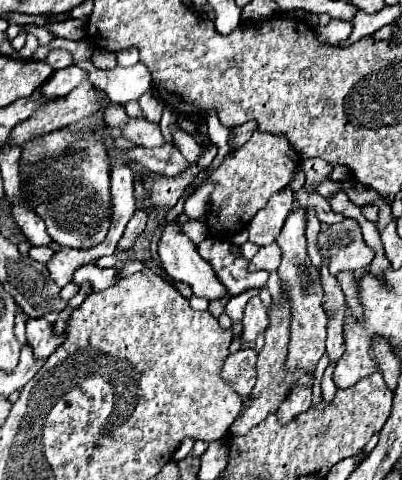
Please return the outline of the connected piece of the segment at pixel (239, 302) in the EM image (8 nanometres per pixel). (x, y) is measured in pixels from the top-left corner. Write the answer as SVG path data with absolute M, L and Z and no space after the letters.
M249 290L245 294L239 294L239 296L231 296L229 298L229 304L225 306L225 312L227 316L233 320L233 322L239 322L241 316L243 316L243 310L245 310L245 304L249 302L249 298L257 296L261 290Z

